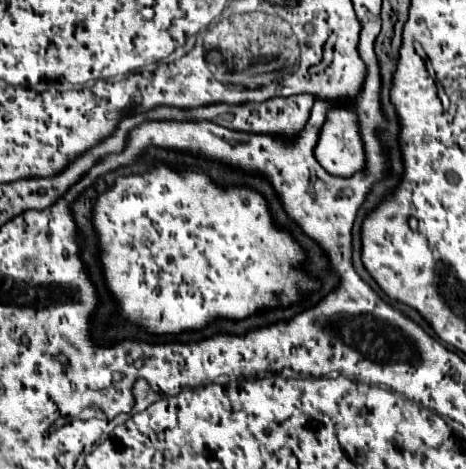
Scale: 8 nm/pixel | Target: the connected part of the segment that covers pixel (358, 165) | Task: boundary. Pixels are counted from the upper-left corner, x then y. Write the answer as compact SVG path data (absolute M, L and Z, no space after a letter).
M345 109L329 113L329 121L325 121L315 147L315 157L331 175L339 177L349 177L363 169L363 143L353 115Z

